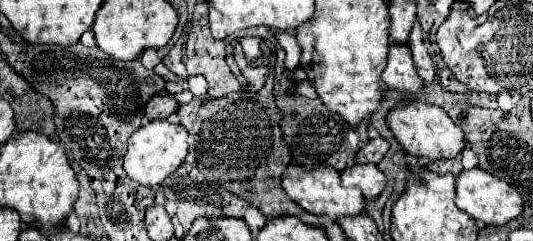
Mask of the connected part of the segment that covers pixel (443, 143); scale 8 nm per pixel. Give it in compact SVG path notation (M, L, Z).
M401 101L387 113L387 127L399 141L399 145L409 155L419 155L427 159L455 157L465 147L463 131L451 121L451 117L439 107L425 101Z

